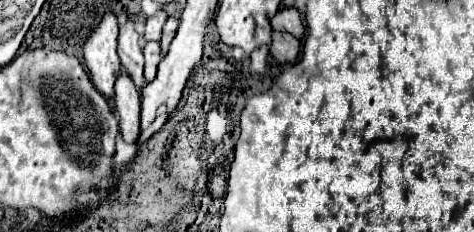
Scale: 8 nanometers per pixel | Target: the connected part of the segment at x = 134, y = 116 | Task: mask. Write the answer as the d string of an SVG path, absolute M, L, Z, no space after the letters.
M120 71L114 85L114 111L122 139L134 145L140 135L140 93L126 71Z

